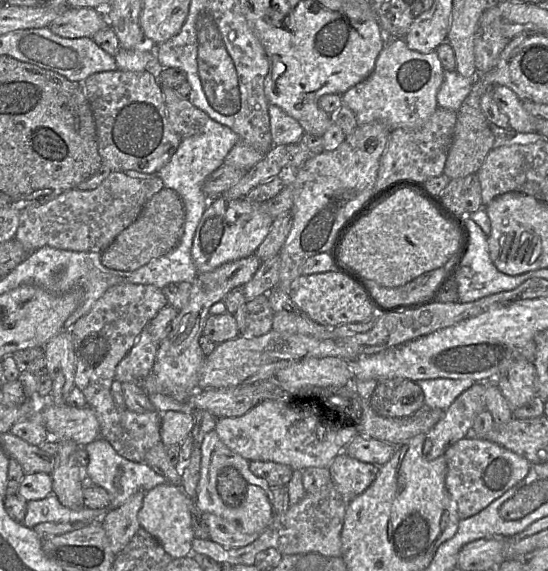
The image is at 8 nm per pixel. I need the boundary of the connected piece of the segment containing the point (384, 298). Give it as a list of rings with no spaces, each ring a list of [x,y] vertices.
[[[452,258],[444,266],[425,272],[399,287],[384,287],[368,282],[371,295],[378,304],[389,310],[416,308],[434,300],[442,284],[449,277],[455,278],[461,259],[454,262],[455,258]]]

